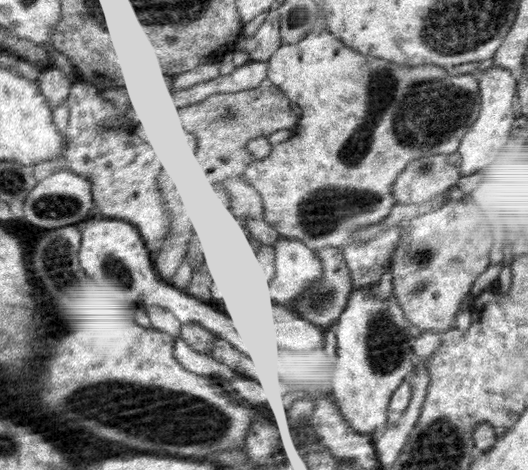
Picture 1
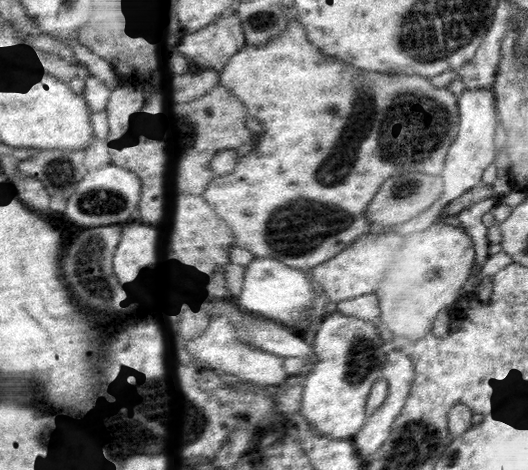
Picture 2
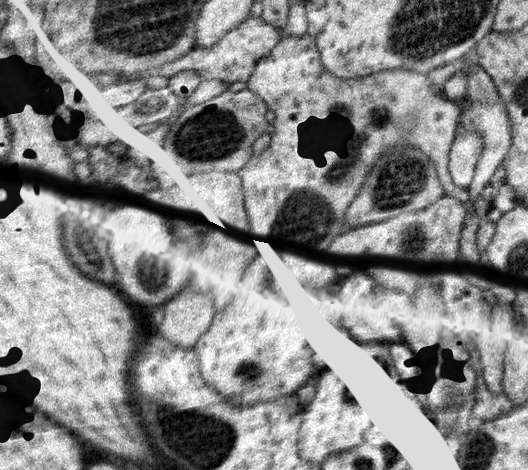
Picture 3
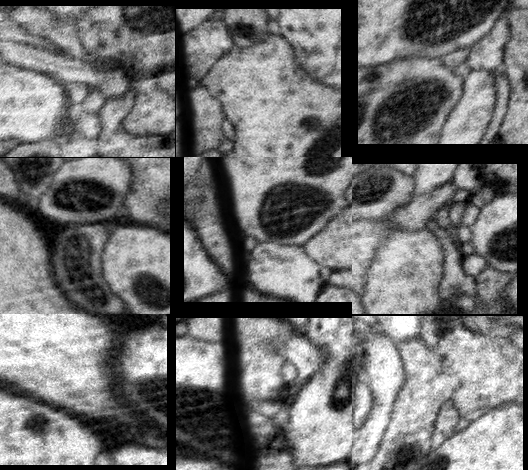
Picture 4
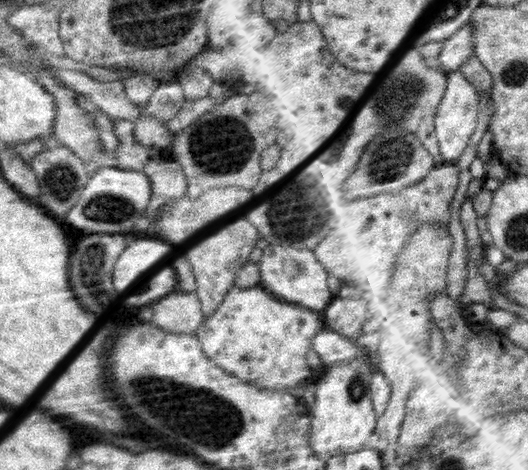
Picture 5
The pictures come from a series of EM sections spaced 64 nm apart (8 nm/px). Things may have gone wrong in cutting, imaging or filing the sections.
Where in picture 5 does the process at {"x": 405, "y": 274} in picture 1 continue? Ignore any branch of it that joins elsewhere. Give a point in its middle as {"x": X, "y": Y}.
{"x": 422, "y": 270}

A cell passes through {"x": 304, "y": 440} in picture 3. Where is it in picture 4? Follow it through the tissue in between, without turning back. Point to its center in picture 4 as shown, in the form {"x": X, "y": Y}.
{"x": 325, "y": 411}

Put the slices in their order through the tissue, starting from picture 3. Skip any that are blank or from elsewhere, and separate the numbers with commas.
3, 5, 4, 2, 1

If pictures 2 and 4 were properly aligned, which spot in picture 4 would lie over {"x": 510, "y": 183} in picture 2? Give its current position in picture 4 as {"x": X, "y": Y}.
{"x": 481, "y": 176}

